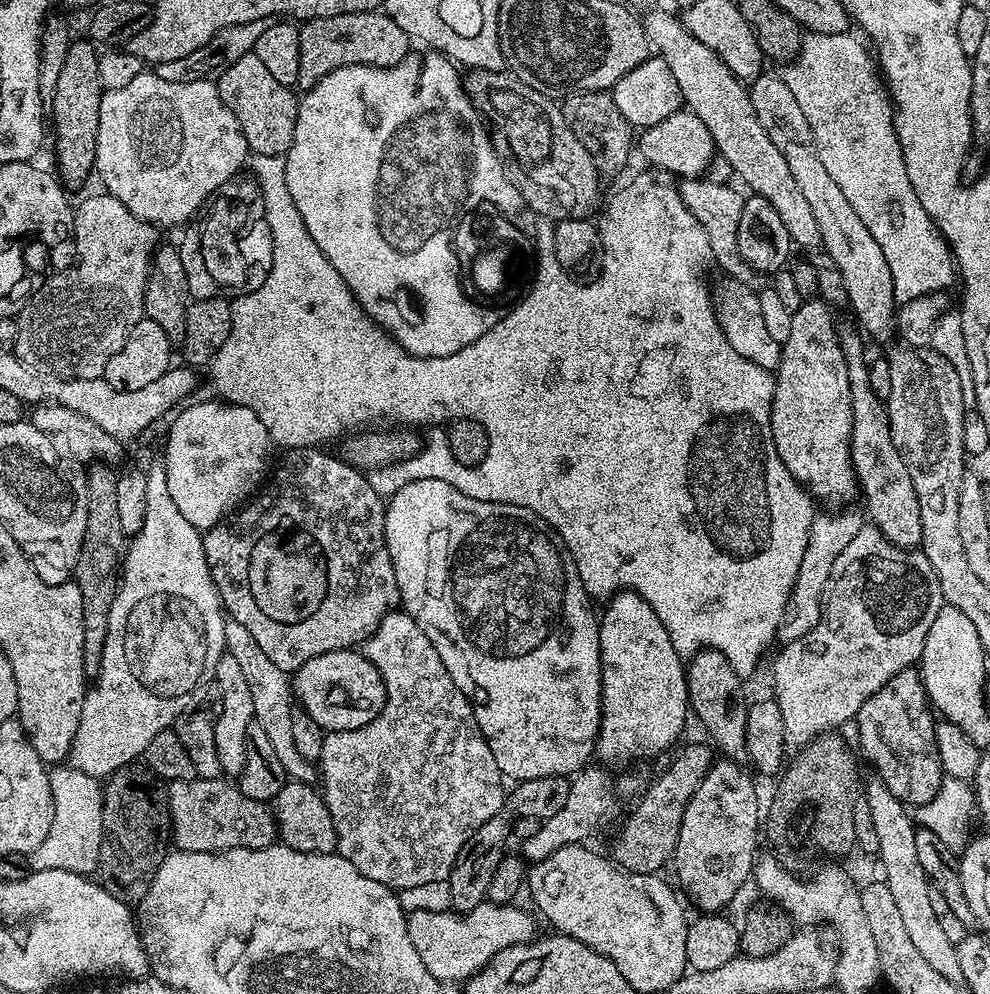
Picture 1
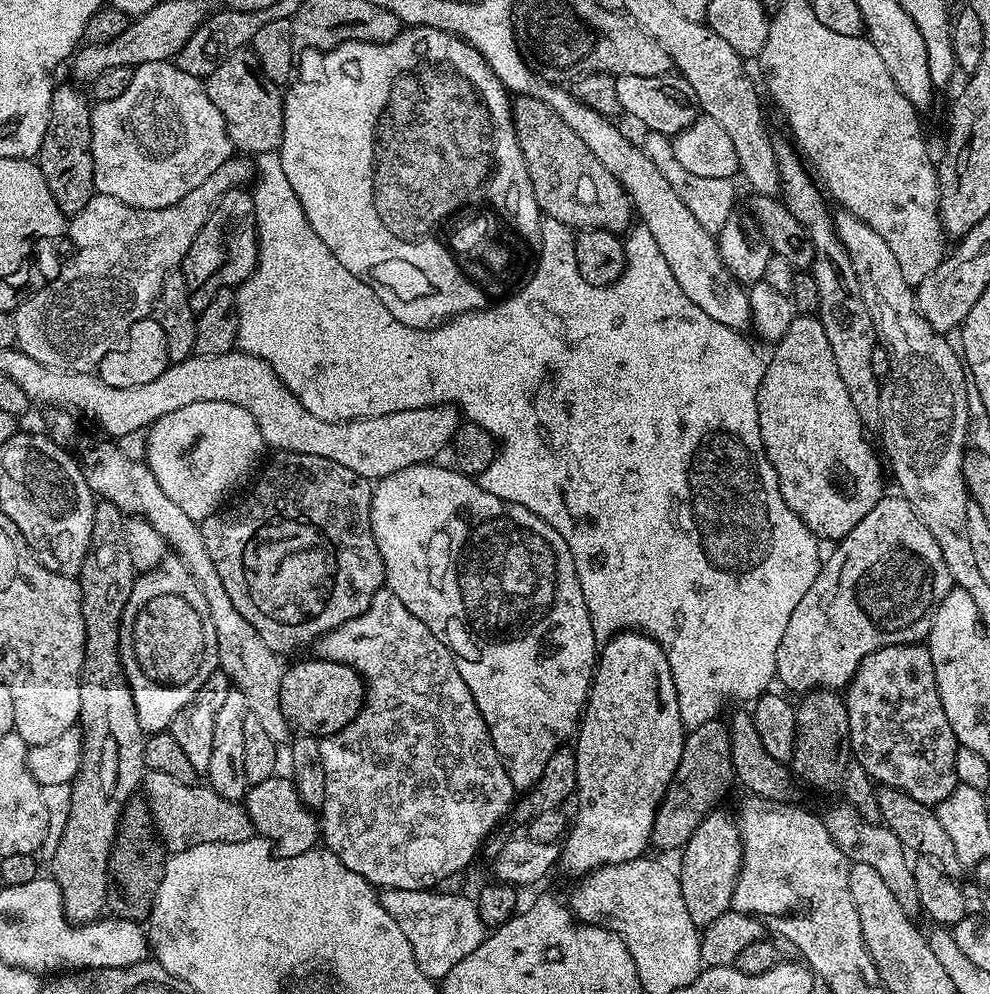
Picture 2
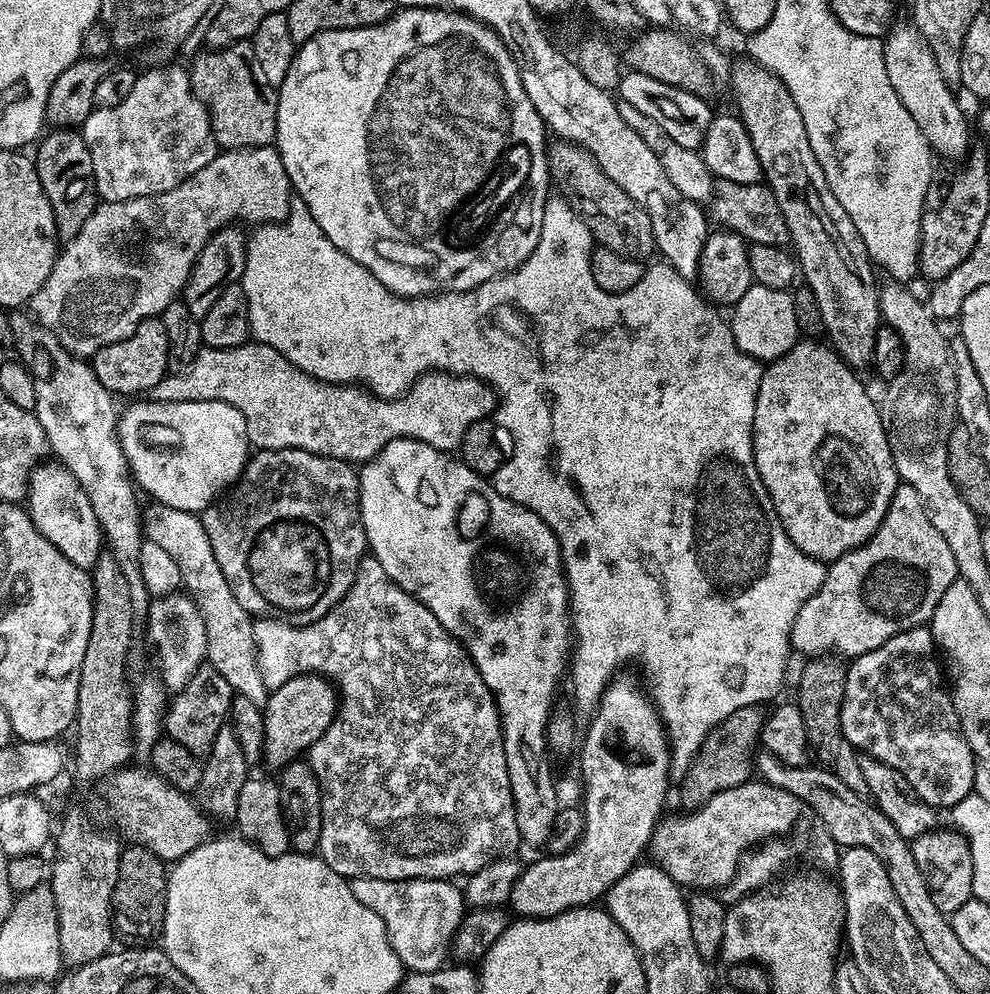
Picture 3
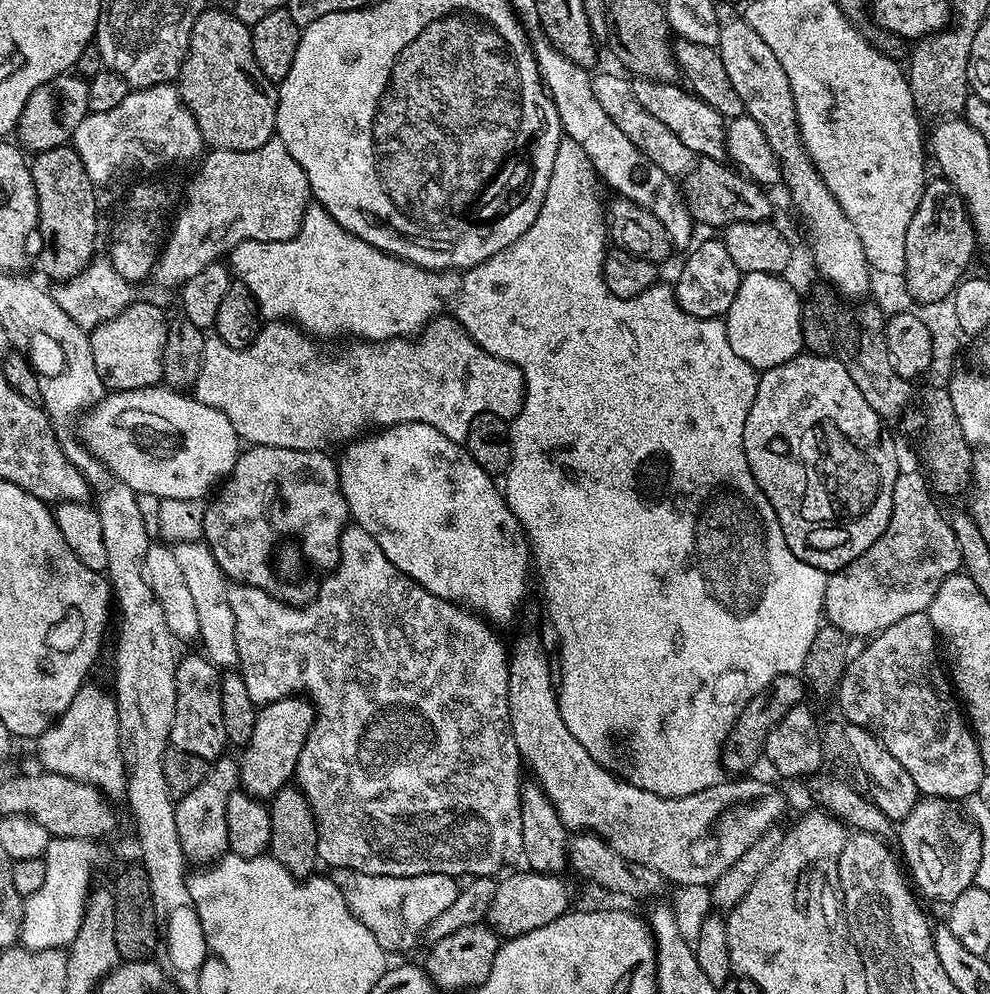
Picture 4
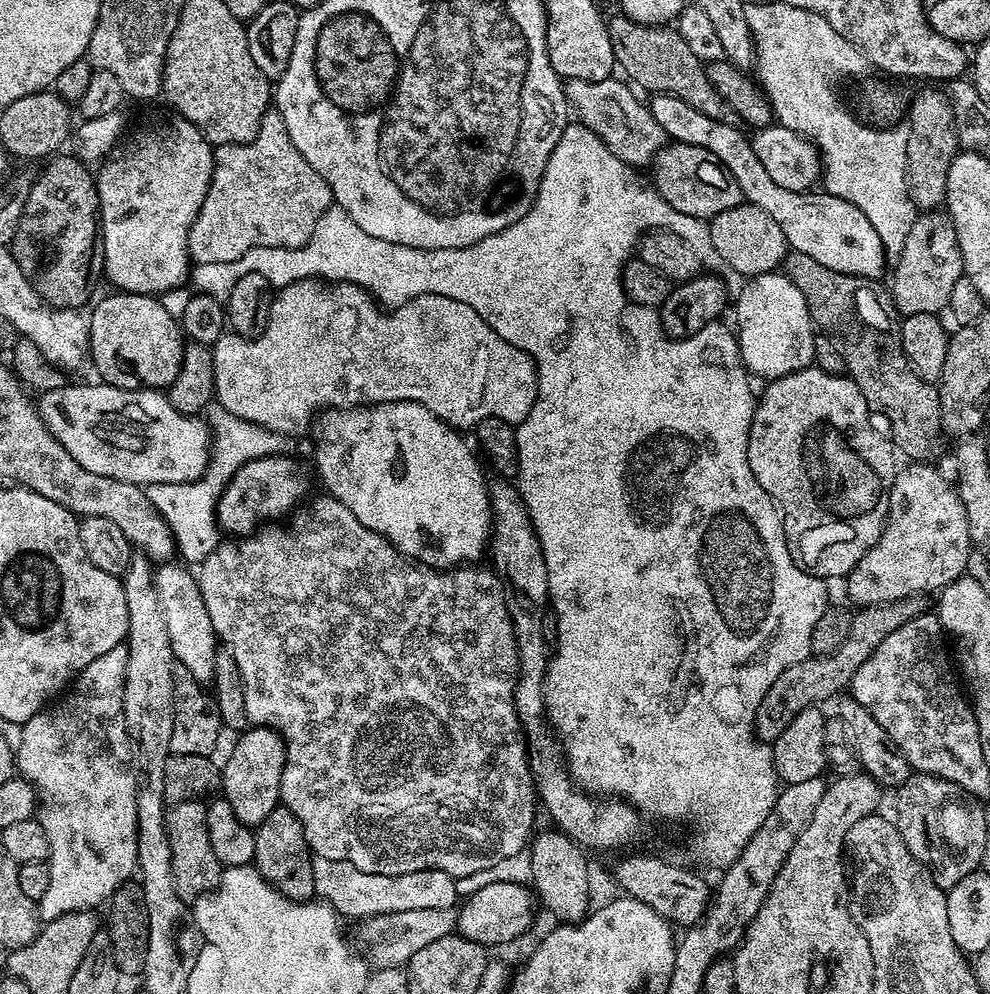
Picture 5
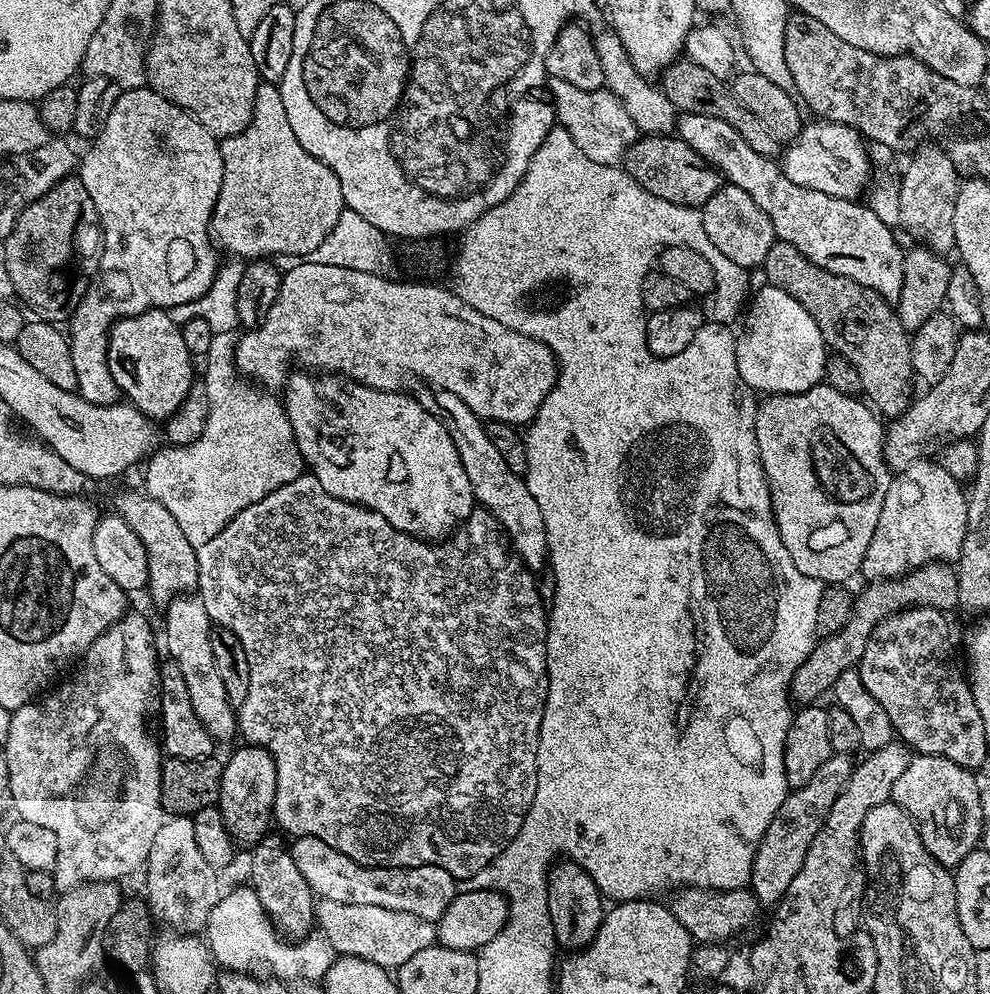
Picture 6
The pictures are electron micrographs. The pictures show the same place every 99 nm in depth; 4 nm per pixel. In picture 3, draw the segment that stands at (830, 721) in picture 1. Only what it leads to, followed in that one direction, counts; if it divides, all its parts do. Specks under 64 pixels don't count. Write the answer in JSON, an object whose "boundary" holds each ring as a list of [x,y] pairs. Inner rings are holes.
{"boundary":[[[903,482],[897,483],[886,518],[882,518],[876,533],[862,547],[831,561],[816,595],[798,610],[798,618],[794,618],[792,627],[792,647],[797,653],[808,652],[809,657],[835,654],[841,658],[855,658],[863,652],[878,650],[878,646],[894,638],[894,634],[927,625],[938,602],[942,602],[942,594],[946,594],[946,586],[957,579],[954,554],[950,554],[946,538],[942,538],[942,534],[934,530],[930,518],[926,518],[918,490]]]}

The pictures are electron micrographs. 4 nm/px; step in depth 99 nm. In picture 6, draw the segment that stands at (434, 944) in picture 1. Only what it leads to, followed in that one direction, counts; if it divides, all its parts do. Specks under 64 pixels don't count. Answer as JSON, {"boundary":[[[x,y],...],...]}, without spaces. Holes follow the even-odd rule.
{"boundary":[[[298,836],[291,841],[292,857],[302,870],[302,878],[310,882],[313,893],[319,899],[334,902],[358,902],[358,906],[386,906],[386,910],[402,910],[406,914],[418,914],[418,918],[438,921],[446,914],[446,906],[455,898],[458,881],[438,866],[417,868],[371,868],[362,866],[346,854],[338,854],[334,846],[326,846],[320,838]]]}

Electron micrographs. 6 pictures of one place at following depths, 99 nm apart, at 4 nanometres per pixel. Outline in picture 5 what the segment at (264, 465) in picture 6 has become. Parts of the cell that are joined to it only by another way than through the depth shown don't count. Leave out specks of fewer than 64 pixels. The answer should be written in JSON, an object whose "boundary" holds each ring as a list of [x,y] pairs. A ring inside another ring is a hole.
{"boundary":[[[213,407],[207,413],[206,423],[212,433],[208,469],[198,479],[185,484],[149,484],[146,488],[150,502],[173,532],[179,559],[192,566],[199,565],[222,542],[222,533],[216,522],[216,507],[232,475],[254,458],[277,455],[276,444],[269,444],[265,434],[240,436],[242,421],[225,408]]]}

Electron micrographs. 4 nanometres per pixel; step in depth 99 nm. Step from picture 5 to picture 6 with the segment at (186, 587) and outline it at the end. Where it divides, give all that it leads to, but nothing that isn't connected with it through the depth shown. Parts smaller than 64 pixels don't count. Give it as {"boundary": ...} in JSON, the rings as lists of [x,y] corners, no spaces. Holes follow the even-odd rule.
{"boundary":[[[180,595],[173,599],[164,613],[164,644],[168,647],[167,659],[172,660],[182,670],[186,678],[186,690],[190,694],[190,706],[198,714],[198,722],[211,734],[213,741],[237,739],[238,712],[230,706],[218,666],[214,666],[214,650],[210,650],[210,630],[214,627],[202,606],[199,595]]]}

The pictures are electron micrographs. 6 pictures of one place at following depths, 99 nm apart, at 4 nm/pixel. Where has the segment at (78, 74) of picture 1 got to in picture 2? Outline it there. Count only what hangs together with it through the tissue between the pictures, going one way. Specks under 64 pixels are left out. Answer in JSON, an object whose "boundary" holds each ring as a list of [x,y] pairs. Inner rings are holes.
{"boundary":[[[57,83],[52,89],[48,129],[42,138],[38,163],[46,178],[46,186],[50,186],[50,194],[54,194],[54,202],[58,202],[65,217],[71,218],[83,210],[86,202],[90,202],[90,198],[97,195],[97,191],[94,186],[94,158],[92,157],[94,104],[83,87],[68,84]]]}

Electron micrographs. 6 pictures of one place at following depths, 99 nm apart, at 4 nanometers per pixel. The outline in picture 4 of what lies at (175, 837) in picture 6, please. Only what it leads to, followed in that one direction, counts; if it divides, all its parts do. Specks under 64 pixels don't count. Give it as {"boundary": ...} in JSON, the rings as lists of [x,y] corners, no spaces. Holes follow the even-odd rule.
{"boundary":[[[225,754],[215,761],[209,767],[206,778],[195,790],[190,790],[190,794],[179,797],[175,801],[176,813],[174,822],[178,830],[178,842],[182,842],[185,861],[196,863],[196,866],[211,866],[220,859],[221,856],[228,852],[228,839],[226,838],[226,798],[231,792],[237,791],[240,782],[240,765],[231,755]]]}

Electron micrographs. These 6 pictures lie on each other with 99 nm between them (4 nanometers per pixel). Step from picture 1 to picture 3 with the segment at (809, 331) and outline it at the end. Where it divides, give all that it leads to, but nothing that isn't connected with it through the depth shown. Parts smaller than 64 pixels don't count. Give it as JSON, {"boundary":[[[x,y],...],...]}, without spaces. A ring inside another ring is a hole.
{"boundary":[[[816,338],[801,339],[786,354],[782,354],[777,360],[771,361],[764,368],[764,373],[758,386],[758,398],[754,406],[754,426],[752,427],[752,449],[754,450],[754,462],[758,466],[758,474],[774,502],[774,510],[794,546],[802,550],[807,556],[813,556],[815,560],[831,562],[837,560],[842,554],[850,550],[860,548],[878,530],[882,518],[886,518],[886,510],[896,493],[898,477],[894,458],[890,454],[890,442],[888,431],[882,426],[882,418],[877,401],[872,400],[870,393],[864,389],[864,384],[859,380],[857,373],[848,367],[846,361],[840,359],[836,349],[827,343],[819,344]]]}

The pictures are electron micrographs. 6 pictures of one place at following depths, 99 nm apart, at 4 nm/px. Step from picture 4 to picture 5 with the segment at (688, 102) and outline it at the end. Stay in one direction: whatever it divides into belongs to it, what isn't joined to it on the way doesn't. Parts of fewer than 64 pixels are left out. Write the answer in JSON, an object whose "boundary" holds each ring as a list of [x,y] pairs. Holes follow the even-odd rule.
{"boundary":[[[653,95],[650,107],[654,122],[662,126],[669,141],[702,146],[702,150],[710,150],[710,154],[718,158],[734,182],[738,182],[741,197],[747,203],[766,210],[766,214],[778,222],[791,251],[810,254],[814,262],[822,262],[822,266],[830,266],[830,270],[838,270],[842,274],[869,278],[881,275],[879,272],[886,263],[882,238],[878,238],[878,232],[874,226],[870,226],[870,220],[866,214],[862,214],[862,210],[823,190],[795,192],[778,186],[778,182],[774,182],[774,178],[770,178],[770,174],[762,167],[762,162],[758,162],[751,139],[747,135],[744,137],[737,125],[718,122],[710,118],[710,114],[694,110],[694,106],[682,102],[682,98]]]}

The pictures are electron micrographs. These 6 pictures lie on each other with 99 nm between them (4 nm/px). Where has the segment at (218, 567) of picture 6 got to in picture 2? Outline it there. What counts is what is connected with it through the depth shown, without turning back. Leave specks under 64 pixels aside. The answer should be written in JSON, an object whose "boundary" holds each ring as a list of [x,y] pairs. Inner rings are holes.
{"boundary":[[[381,590],[374,594],[374,598],[361,616],[354,618],[350,622],[346,622],[342,626],[338,626],[334,630],[330,630],[326,635],[320,637],[314,645],[315,655],[321,660],[329,660],[330,662],[342,662],[349,664],[359,676],[364,677],[364,705],[362,710],[354,718],[354,722],[350,722],[350,726],[346,726],[342,730],[338,730],[333,736],[326,736],[320,740],[320,753],[322,754],[322,770],[326,770],[326,798],[324,799],[324,807],[322,809],[322,840],[323,843],[338,857],[340,861],[346,865],[350,870],[354,870],[354,874],[362,874],[362,878],[366,878],[368,883],[375,886],[377,889],[383,890],[386,888],[401,888],[402,890],[418,890],[419,888],[427,888],[429,890],[435,889],[443,880],[451,878],[455,872],[460,872],[472,859],[476,856],[476,851],[480,848],[480,843],[487,838],[492,832],[492,827],[503,818],[504,815],[509,815],[510,809],[513,807],[514,789],[510,778],[506,774],[506,770],[502,766],[502,762],[498,758],[498,754],[494,750],[494,742],[488,733],[486,722],[482,718],[482,714],[478,710],[478,706],[474,702],[474,694],[470,694],[470,686],[466,686],[466,682],[462,682],[462,674],[458,674],[458,666],[456,659],[452,657],[452,651],[447,648],[442,642],[438,642],[438,638],[434,638],[434,634],[430,634],[430,630],[426,626],[426,622],[422,622],[418,618],[414,618],[414,614],[410,614],[410,610],[406,610],[406,606],[402,606],[402,602],[395,594],[387,590]]]}

